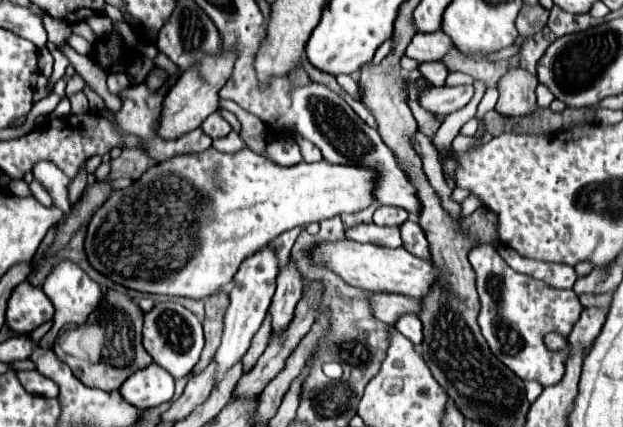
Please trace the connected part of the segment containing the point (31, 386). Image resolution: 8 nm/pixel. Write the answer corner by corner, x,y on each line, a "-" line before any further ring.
38,370
32,372
16,372
20,384
24,386
26,392
46,396
46,398
56,398
58,396
58,386
50,378
44,378

